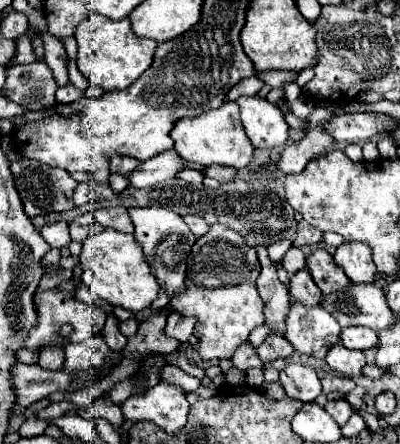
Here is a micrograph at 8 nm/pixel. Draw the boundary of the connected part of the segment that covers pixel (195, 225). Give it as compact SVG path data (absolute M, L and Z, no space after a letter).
M186 215L186 217L182 217L184 221L186 221L186 225L190 227L190 231L196 235L196 237L202 237L206 231L208 231L208 223L202 219L202 217L198 217L198 215Z

